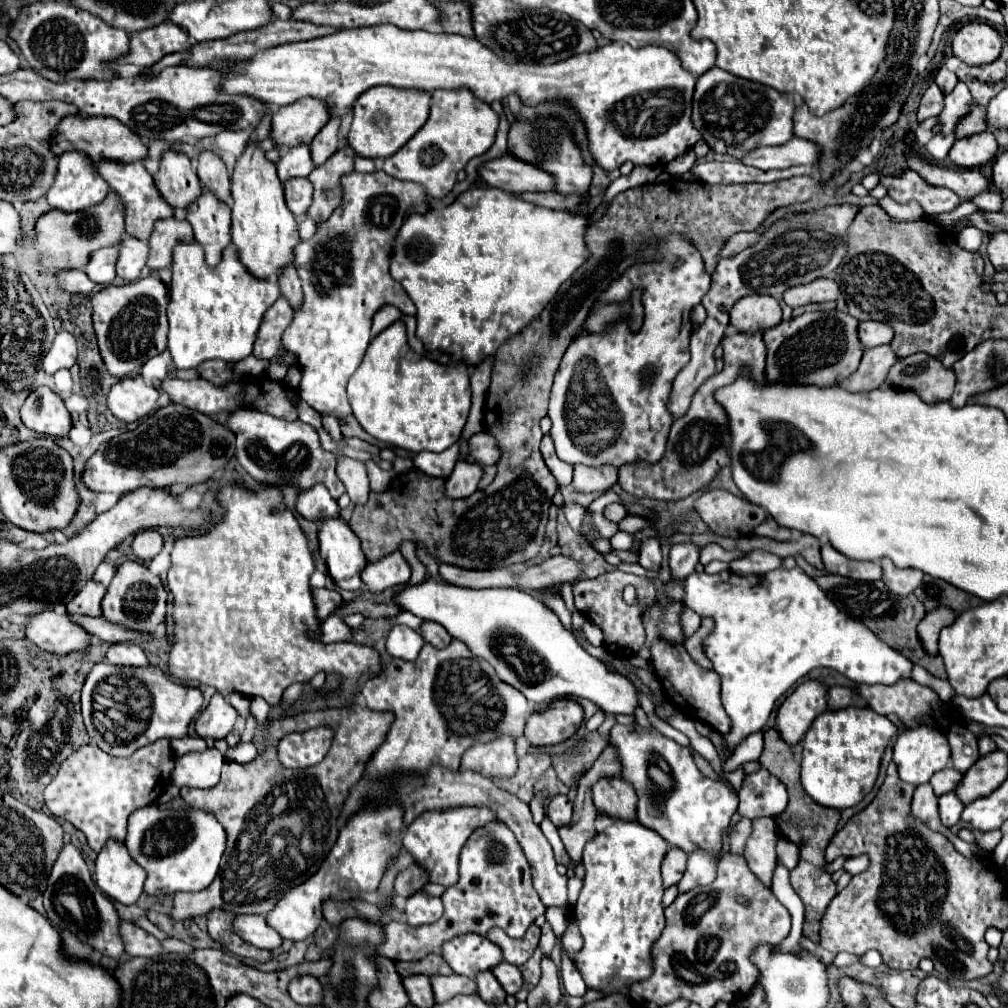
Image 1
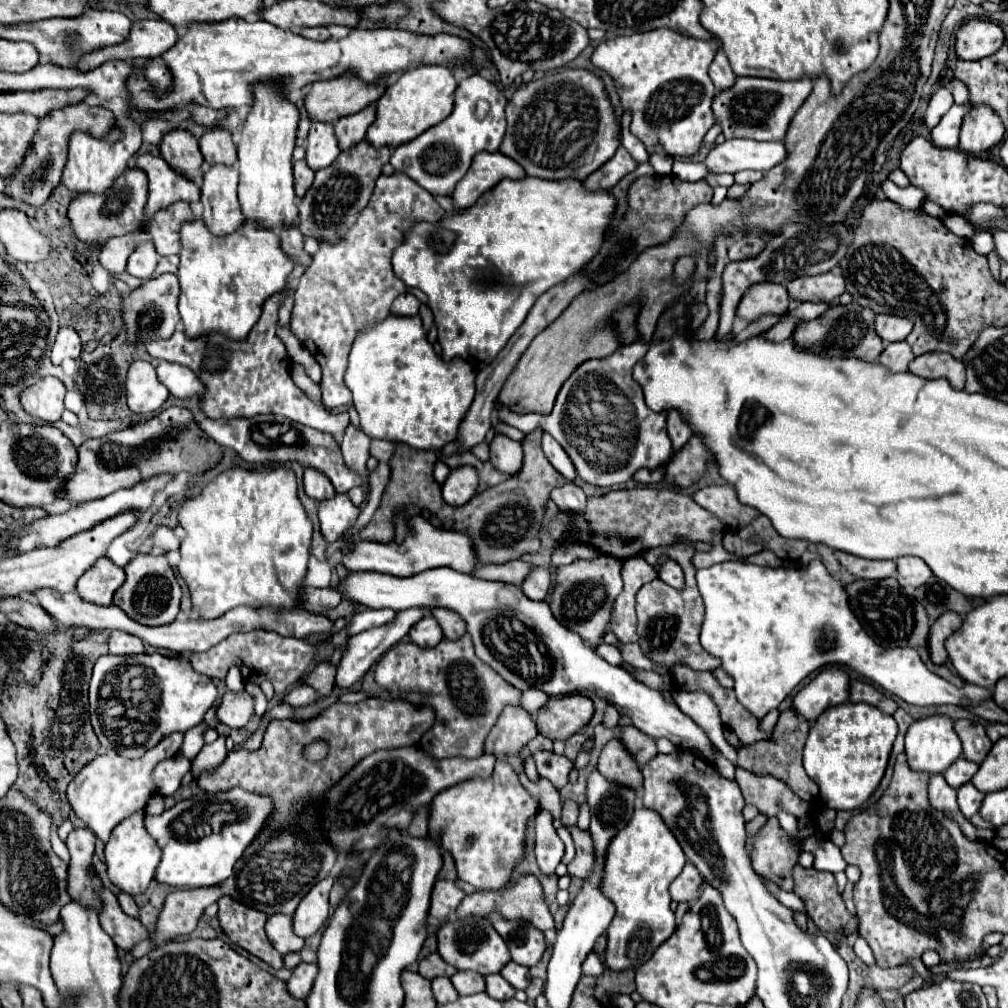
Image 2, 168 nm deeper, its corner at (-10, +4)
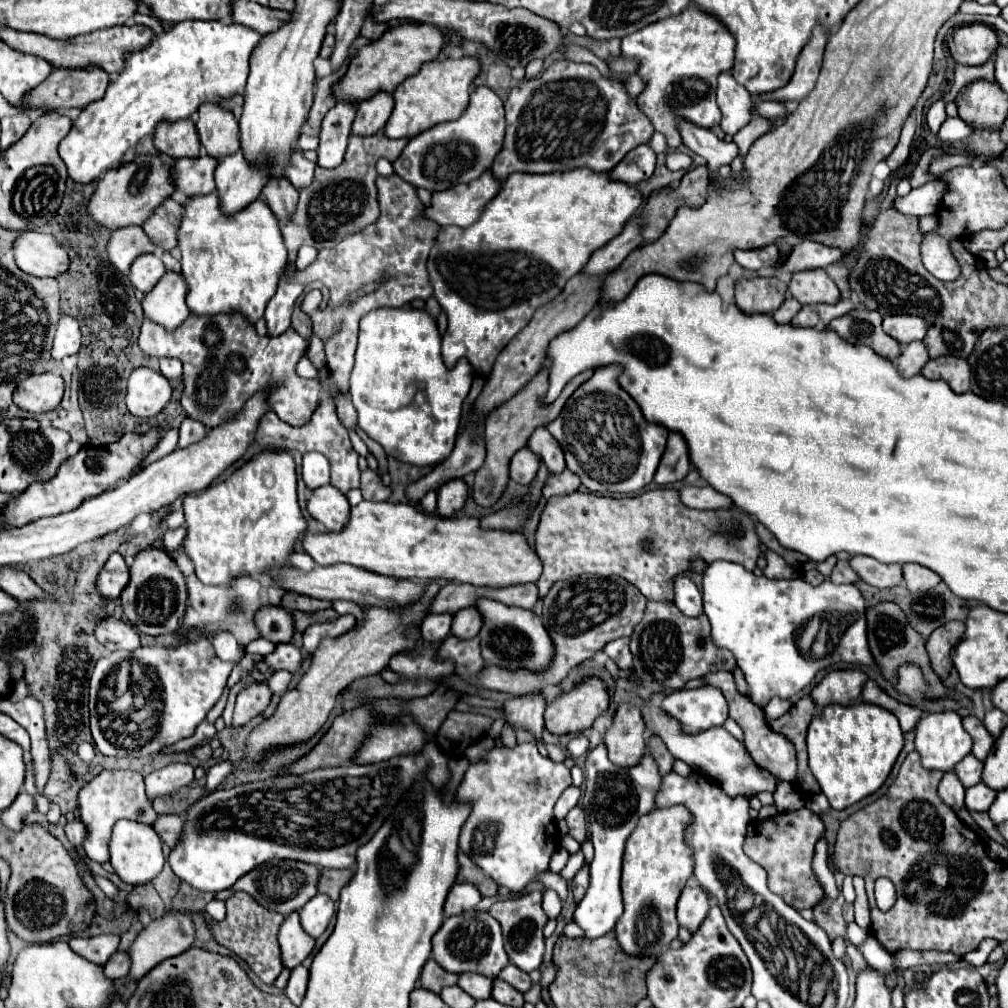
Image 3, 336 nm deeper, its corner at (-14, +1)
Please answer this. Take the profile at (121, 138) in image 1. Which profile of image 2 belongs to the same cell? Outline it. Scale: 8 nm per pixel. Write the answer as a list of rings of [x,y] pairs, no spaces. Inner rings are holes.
[[[78,103],[78,105],[68,105],[56,111],[50,111],[44,119],[40,119],[38,131],[32,137],[30,149],[26,151],[24,163],[8,177],[4,177],[4,193],[16,201],[24,201],[26,205],[32,207],[42,207],[56,185],[60,183],[60,171],[64,169],[64,163],[68,159],[68,137],[74,131],[86,131],[94,137],[106,135],[106,131],[114,125],[114,113],[102,107],[92,107],[88,103]]]

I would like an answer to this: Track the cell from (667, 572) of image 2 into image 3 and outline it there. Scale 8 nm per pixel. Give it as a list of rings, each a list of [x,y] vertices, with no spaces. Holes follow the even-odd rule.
[[[678,576],[674,580],[674,604],[686,616],[702,614],[702,592],[688,576]]]

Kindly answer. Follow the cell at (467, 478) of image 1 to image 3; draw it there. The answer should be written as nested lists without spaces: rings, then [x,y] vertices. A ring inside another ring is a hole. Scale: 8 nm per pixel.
[[[450,480],[438,488],[438,514],[454,516],[458,514],[468,498],[468,484],[464,480]]]

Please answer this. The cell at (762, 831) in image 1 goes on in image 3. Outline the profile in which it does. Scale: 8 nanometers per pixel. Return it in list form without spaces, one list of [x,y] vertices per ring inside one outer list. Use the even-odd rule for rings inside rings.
[[[800,808],[790,814],[776,814],[770,820],[754,820],[748,826],[744,852],[768,872],[768,888],[796,910],[814,908],[824,898],[824,890],[810,868],[814,844],[822,834],[824,824],[820,816],[808,808]]]

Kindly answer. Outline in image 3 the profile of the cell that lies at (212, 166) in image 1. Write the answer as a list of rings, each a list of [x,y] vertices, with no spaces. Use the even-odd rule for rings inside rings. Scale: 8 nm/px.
[[[202,104],[198,108],[198,114],[200,120],[196,124],[196,130],[208,156],[224,158],[240,150],[238,122],[232,112],[216,104]]]

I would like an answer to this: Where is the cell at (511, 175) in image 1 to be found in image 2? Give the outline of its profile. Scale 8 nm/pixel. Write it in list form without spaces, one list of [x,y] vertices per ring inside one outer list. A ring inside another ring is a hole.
[[[478,153],[474,157],[470,171],[456,183],[456,187],[450,195],[454,209],[458,209],[458,211],[468,209],[476,203],[476,199],[482,193],[490,191],[502,179],[506,179],[506,177],[520,179],[524,175],[526,175],[524,169],[516,161],[510,161],[506,155],[502,157],[500,153],[494,153],[494,155]]]

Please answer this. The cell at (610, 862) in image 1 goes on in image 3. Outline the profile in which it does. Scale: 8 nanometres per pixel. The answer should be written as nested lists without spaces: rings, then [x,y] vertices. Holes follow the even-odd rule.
[[[684,806],[654,808],[642,816],[636,830],[630,834],[622,860],[622,898],[624,914],[616,924],[616,938],[626,954],[658,956],[678,936],[676,900],[686,886],[694,860],[684,842],[684,828],[692,820]]]

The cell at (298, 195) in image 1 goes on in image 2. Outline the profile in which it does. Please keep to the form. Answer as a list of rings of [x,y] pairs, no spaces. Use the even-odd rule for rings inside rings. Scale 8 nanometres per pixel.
[[[302,159],[302,161],[296,161],[296,163],[294,163],[294,185],[296,185],[296,195],[302,197],[302,195],[308,191],[308,187],[312,185],[312,181],[314,181],[314,171],[306,165],[304,159]]]

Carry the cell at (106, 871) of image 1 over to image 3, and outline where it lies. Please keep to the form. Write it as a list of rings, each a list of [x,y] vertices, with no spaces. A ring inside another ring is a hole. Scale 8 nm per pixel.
[[[134,820],[116,822],[112,840],[110,840],[110,864],[122,882],[126,882],[130,886],[148,884],[162,872],[164,862],[166,860],[164,860],[164,852],[162,852],[162,842],[150,824],[142,824],[142,822],[134,822]]]

